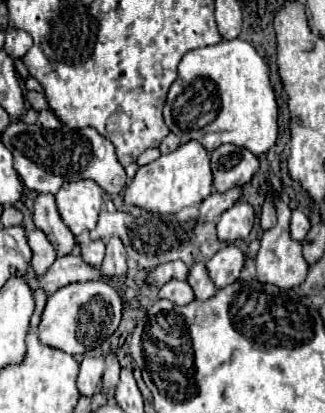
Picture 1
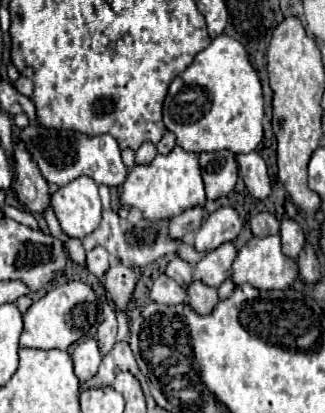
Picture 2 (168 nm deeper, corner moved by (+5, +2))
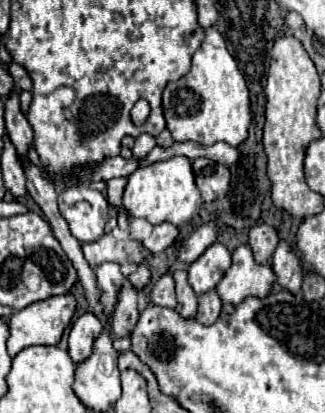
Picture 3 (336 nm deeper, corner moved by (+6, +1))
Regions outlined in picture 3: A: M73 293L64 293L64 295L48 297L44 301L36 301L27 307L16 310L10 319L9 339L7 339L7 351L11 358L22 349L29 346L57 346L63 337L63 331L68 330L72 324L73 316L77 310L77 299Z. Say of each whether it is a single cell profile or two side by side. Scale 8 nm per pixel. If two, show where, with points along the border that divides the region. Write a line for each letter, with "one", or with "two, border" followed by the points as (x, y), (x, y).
A: one

